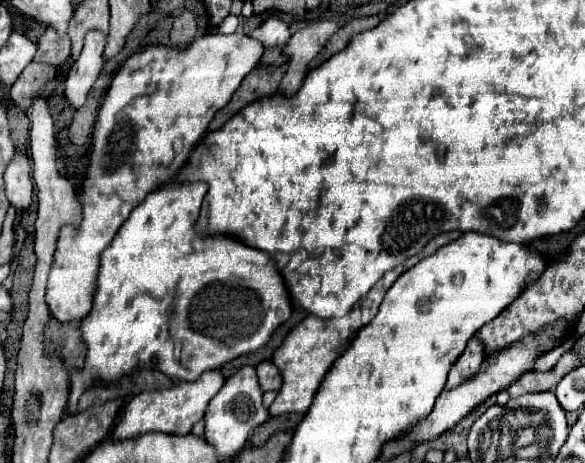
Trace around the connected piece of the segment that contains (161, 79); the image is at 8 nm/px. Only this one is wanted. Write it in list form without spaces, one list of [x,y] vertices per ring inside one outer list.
[[[206,34],[180,50],[170,46],[148,46],[146,52],[142,50],[132,54],[116,72],[112,86],[108,88],[98,110],[98,120],[92,132],[90,162],[84,182],[76,194],[82,206],[82,222],[78,228],[64,226],[60,230],[54,262],[50,268],[46,304],[56,320],[68,324],[86,318],[98,282],[102,250],[112,242],[130,212],[146,198],[148,192],[158,190],[162,184],[174,180],[176,172],[186,164],[192,148],[200,142],[214,114],[230,102],[240,82],[256,68],[262,52],[262,44],[246,34]]]

